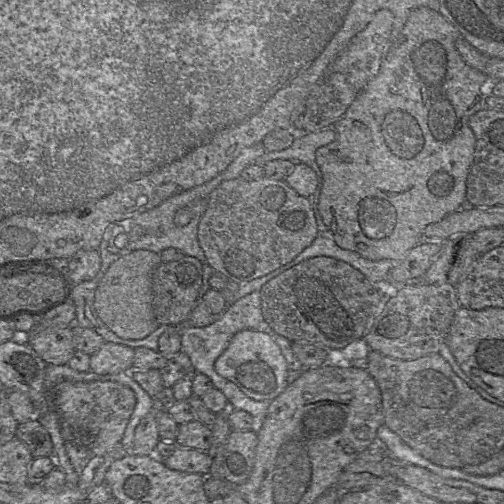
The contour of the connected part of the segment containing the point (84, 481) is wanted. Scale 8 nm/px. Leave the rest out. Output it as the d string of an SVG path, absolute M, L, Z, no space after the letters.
M62 381L51 392L51 408L58 415L60 432L70 462L78 475L77 487L91 490L105 481L105 474L110 465L120 456L120 442L136 405L133 390L114 381Z

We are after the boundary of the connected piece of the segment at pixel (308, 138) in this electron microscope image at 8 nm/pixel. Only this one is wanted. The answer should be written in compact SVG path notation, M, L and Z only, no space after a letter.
M333 127L309 133L296 133L293 143L281 151L266 151L258 157L253 164L264 166L272 160L290 160L294 164L304 163L311 167L317 175L317 188L322 189L322 173L315 160L315 152L318 148L329 144L336 138Z

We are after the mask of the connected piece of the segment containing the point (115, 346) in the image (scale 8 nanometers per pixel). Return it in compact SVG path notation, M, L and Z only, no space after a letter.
M105 342L90 356L90 370L97 374L132 371L135 349L113 342Z

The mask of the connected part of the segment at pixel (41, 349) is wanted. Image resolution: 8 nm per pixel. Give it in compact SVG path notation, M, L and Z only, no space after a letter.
M37 319L36 325L28 333L27 344L42 360L53 365L67 364L75 351L69 326L39 328Z

